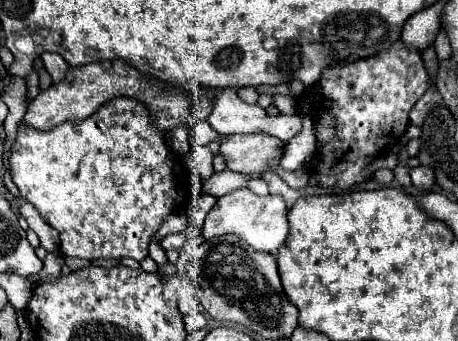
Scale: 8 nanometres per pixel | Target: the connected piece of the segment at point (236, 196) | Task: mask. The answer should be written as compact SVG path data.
M237 189L233 193L219 197L215 207L207 213L203 237L213 239L219 235L227 235L227 233L239 235L243 241L247 241L257 251L277 253L277 247L287 239L287 233L289 233L287 207L285 207L283 197L279 197L279 195L257 197L249 189Z

